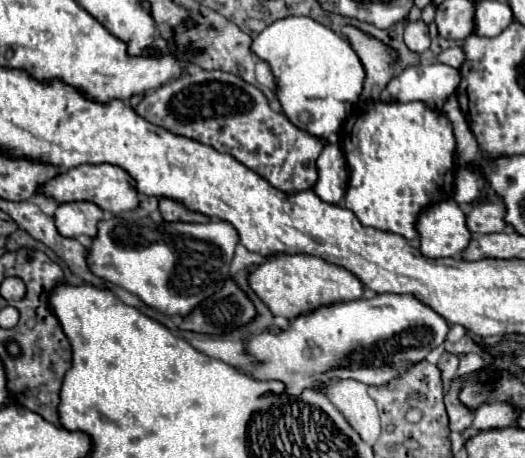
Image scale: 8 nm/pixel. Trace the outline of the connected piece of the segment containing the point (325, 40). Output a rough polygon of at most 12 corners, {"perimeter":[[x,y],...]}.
{"perimeter":[[311,17],[253,39],[299,129],[339,141],[365,69]]}

